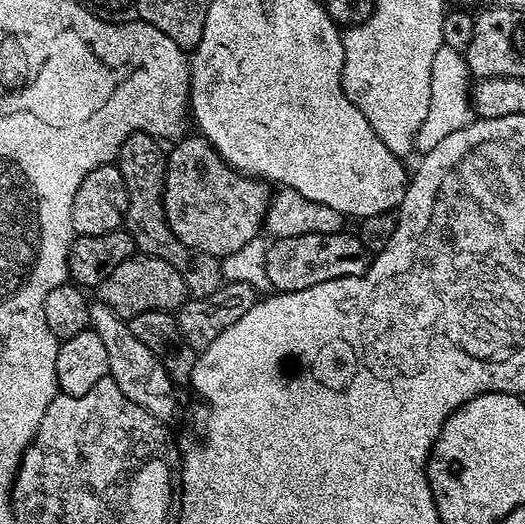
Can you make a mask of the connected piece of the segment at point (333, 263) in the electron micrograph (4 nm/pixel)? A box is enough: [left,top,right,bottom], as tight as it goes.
[268,231,372,293]

